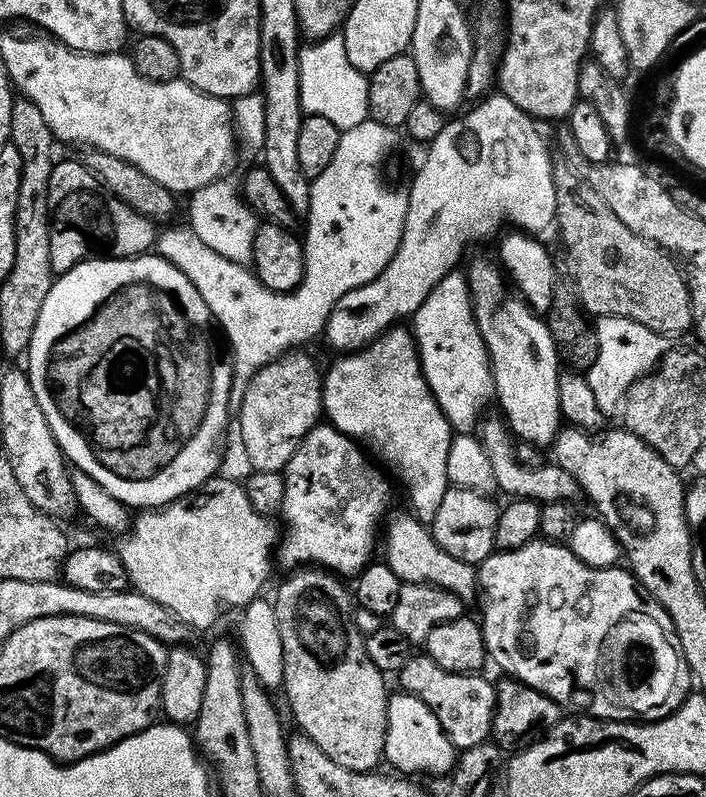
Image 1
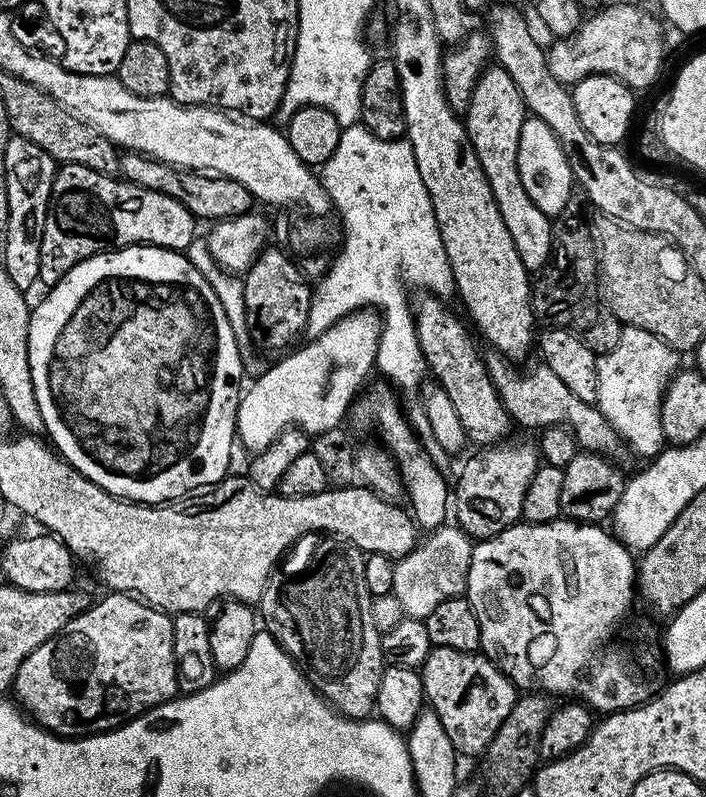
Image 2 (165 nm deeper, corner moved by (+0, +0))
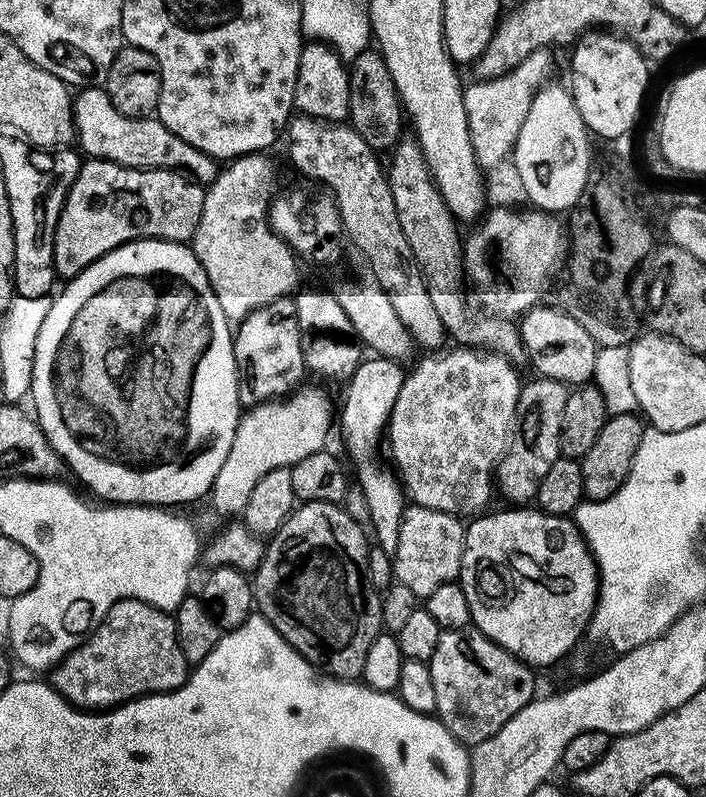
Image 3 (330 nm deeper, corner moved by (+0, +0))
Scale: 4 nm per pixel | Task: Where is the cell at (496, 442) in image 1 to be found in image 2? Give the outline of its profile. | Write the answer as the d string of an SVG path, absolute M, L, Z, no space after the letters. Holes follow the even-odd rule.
M420 294L414 300L416 333L420 349L424 355L427 371L436 375L435 383L450 396L454 409L458 412L467 439L476 446L491 446L501 443L508 432L510 417L502 406L498 390L484 364L482 352L472 341L473 333L463 319L459 320L445 301L434 294Z

